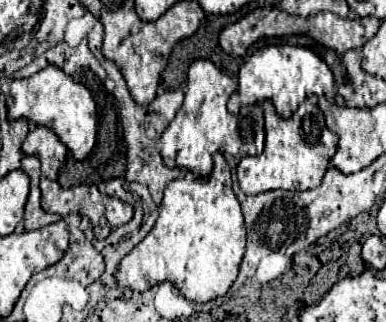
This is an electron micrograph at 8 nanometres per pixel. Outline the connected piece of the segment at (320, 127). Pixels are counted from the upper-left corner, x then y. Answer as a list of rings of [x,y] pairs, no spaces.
[[[264,101],[262,109],[265,121],[264,150],[258,157],[244,157],[238,163],[236,175],[240,189],[246,195],[258,195],[262,191],[272,191],[272,189],[306,191],[318,187],[338,145],[338,137],[328,131],[322,111],[316,107],[314,125],[302,125],[302,121],[300,119],[296,121],[294,117],[282,119],[274,111],[272,101]]]

